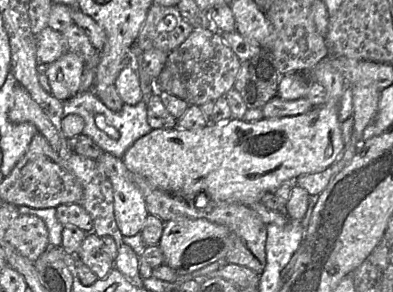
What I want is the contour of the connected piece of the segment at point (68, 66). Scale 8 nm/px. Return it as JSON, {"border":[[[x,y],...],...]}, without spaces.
{"border":[[[70,51],[48,64],[46,74],[51,94],[61,101],[75,97],[79,93],[84,66],[83,59]]]}

